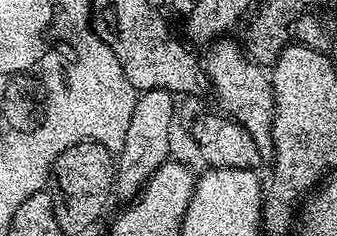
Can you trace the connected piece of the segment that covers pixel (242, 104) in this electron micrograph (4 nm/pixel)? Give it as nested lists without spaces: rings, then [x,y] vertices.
[[[221,38],[215,42],[210,51],[212,56],[209,57],[208,63],[206,59],[206,70],[208,72],[208,82],[211,90],[216,90],[216,99],[220,103],[221,112],[228,118],[234,120],[243,126],[252,139],[256,142],[258,153],[262,159],[271,158],[275,151],[273,149],[273,101],[274,93],[272,92],[272,81],[267,70],[264,71],[260,67],[255,67],[250,60],[244,56],[244,51],[236,43],[231,43],[230,38]]]

